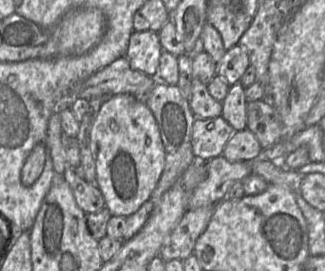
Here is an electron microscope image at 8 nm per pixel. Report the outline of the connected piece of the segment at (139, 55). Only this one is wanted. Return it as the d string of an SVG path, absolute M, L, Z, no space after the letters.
M134 31L130 36L125 56L134 70L156 78L162 51L158 32Z

